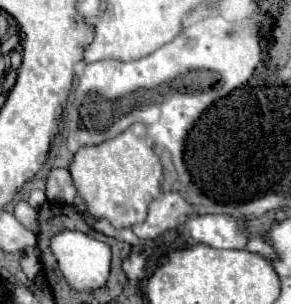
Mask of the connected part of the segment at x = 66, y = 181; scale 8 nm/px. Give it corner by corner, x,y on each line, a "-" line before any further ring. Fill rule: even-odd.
53,168
47,176
47,190
45,192
47,192
49,200
59,200
59,202
73,204
77,192
75,192
75,184
73,184
73,178
71,178
69,170

